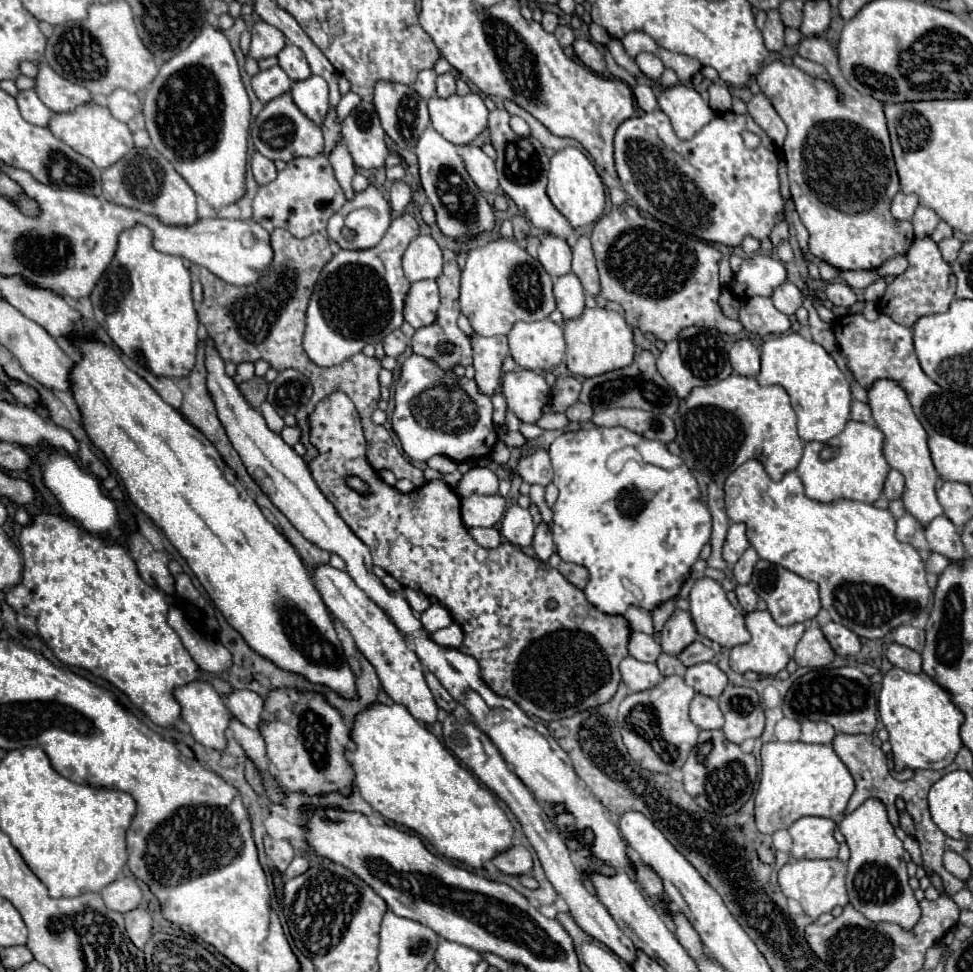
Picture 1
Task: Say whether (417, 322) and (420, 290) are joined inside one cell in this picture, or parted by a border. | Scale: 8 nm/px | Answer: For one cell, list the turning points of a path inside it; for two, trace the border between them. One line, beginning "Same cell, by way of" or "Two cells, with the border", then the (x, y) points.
Same cell, by way of (412, 316)

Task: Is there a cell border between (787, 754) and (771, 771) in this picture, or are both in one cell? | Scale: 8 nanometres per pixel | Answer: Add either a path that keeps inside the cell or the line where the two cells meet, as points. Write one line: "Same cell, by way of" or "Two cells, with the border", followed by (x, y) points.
Same cell, by way of (786, 770)

